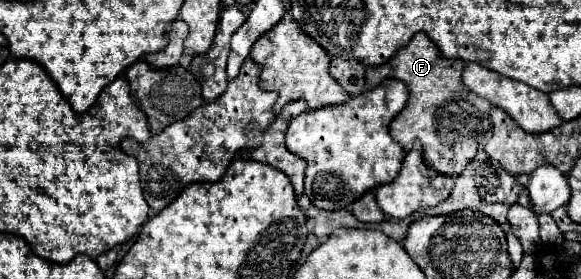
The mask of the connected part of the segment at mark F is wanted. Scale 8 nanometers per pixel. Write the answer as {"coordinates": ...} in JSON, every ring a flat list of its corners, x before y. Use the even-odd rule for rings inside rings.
{"coordinates":[[422,32,414,34,414,38,402,46,388,62,384,62,382,66,372,66,366,70,366,88,370,90,372,86,376,86,378,82,384,80,384,76,396,76,398,80,404,80,404,84,408,84,410,88,410,98,406,108,392,120,390,124,390,136,400,142,404,146,404,150,412,148,412,142,418,138,422,142,422,156,426,160,426,164,430,168,436,168,436,172,442,174,460,174,464,170,464,166,476,156,478,150,478,136,490,130,490,108,492,104,480,96,476,96,474,92,470,92,464,84,462,84,462,70,464,70,464,62,460,58,444,58,438,50,436,44,432,44]]}

